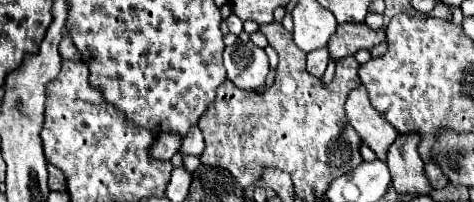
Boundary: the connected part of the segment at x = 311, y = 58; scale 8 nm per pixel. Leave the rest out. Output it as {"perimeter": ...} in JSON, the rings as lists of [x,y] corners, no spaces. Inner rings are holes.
{"perimeter":[[[315,49],[313,53],[307,55],[307,71],[315,77],[321,77],[327,69],[327,63],[329,63],[329,53],[327,49]]]}

